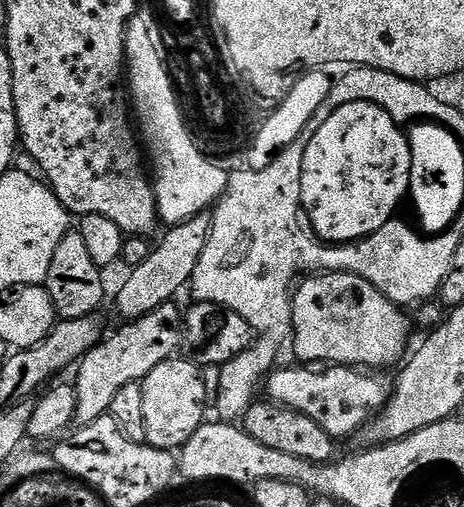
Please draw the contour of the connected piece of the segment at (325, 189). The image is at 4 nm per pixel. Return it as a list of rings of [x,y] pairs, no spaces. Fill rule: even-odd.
[[[372,102],[345,104],[308,142],[302,171],[302,210],[319,240],[349,244],[364,239],[380,229],[379,224],[402,195],[407,173],[414,168],[406,144],[388,116],[388,110]]]

